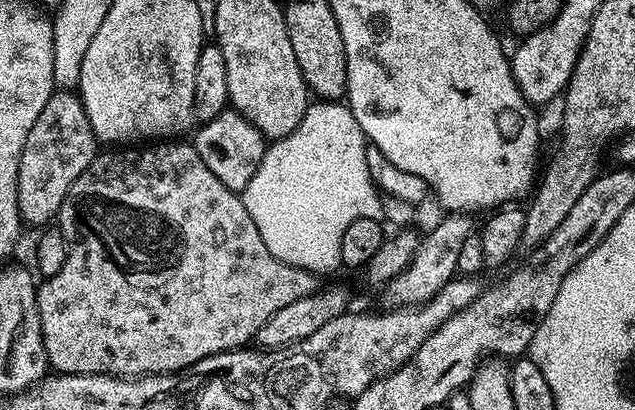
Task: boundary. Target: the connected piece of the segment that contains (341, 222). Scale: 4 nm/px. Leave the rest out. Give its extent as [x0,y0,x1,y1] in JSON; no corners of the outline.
[241,102,384,274]

